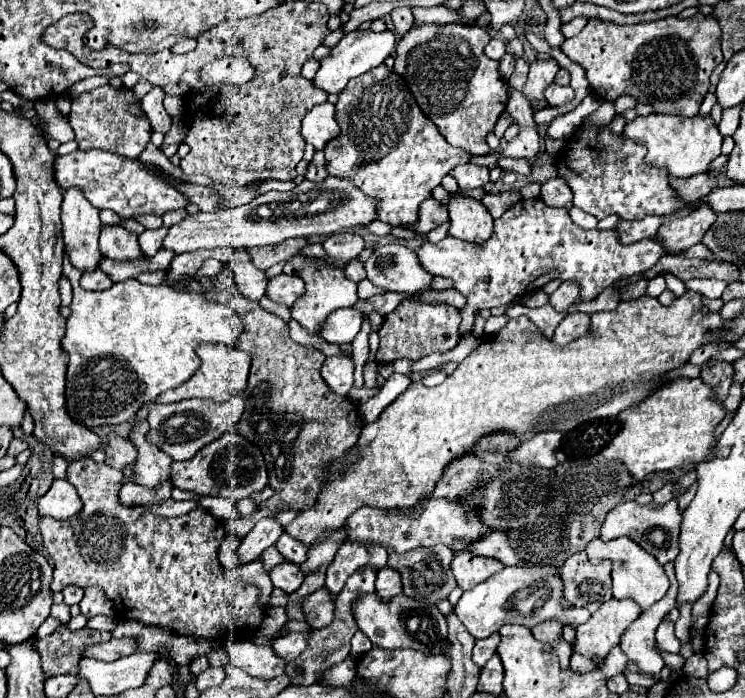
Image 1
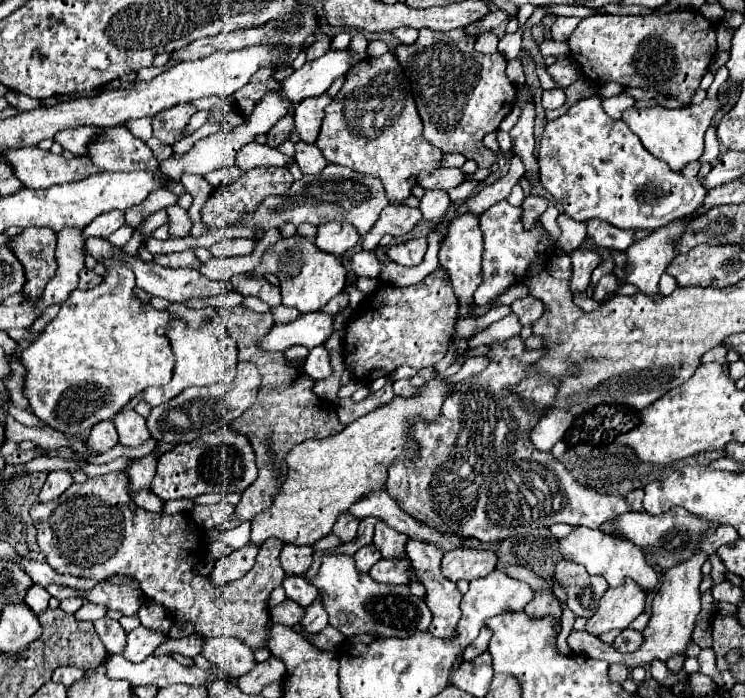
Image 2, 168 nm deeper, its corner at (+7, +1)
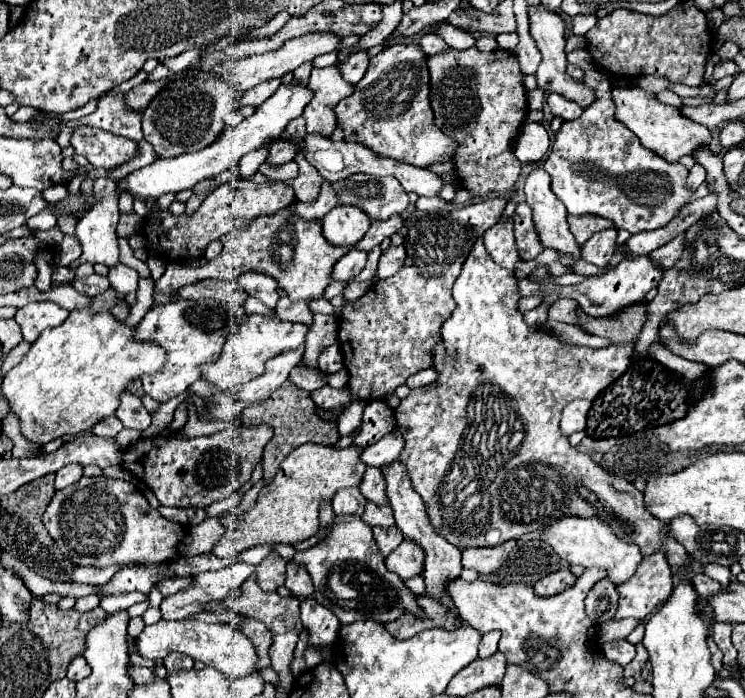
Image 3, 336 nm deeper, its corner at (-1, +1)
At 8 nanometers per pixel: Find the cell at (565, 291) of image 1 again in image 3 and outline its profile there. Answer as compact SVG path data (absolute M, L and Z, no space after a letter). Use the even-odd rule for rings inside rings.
M616 229L598 231L580 249L580 257L584 261L594 263L596 267L606 267L616 249Z

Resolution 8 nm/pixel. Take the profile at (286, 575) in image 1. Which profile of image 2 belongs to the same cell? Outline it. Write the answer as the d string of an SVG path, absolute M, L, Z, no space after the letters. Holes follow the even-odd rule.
M290 575L284 579L282 583L284 591L286 591L286 597L292 599L294 603L298 603L300 607L308 607L310 603L314 603L314 599L318 597L318 591L316 587L312 587L304 577L296 577L296 575Z

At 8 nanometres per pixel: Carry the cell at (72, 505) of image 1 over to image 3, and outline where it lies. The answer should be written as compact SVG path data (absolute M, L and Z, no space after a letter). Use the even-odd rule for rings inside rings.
M66 465L66 467L62 467L62 469L56 473L54 489L56 489L56 491L58 491L58 489L64 489L64 487L80 481L80 477L82 477L82 467L78 467L78 465Z

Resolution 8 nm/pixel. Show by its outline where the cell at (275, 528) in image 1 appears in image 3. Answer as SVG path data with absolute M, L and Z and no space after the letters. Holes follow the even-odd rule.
M236 561L220 571L198 573L192 587L162 601L162 619L186 619L194 613L200 613L202 605L208 601L234 597L234 591L242 587L242 583L254 573L254 569L256 567L250 563Z

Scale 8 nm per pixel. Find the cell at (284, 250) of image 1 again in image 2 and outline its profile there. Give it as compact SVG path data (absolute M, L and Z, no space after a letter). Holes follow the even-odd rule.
M222 239L214 243L208 251L214 257L226 257L226 255L250 255L256 247L256 241L252 239Z

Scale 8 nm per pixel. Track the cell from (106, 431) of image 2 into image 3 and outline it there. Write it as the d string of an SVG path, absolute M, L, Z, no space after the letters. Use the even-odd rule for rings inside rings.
M114 415L102 419L102 423L96 423L94 429L92 429L94 435L98 435L98 437L106 437L106 439L116 437L120 431L122 431L122 423L120 423L120 419L114 417Z

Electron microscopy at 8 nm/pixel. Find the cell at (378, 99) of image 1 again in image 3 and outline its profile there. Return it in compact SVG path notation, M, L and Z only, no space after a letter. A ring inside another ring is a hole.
M390 45L372 57L368 71L360 83L354 85L354 93L342 99L334 111L346 143L360 143L376 155L392 157L400 163L434 165L448 161L456 151L454 139L442 135L434 125L434 113L430 107L430 75L426 55L418 45Z

